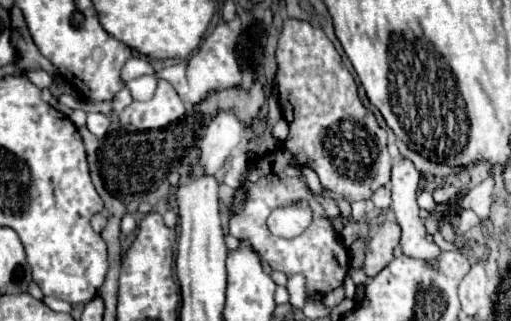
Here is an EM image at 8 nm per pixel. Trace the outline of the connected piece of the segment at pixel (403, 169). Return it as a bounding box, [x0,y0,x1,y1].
[391,159,441,263]

